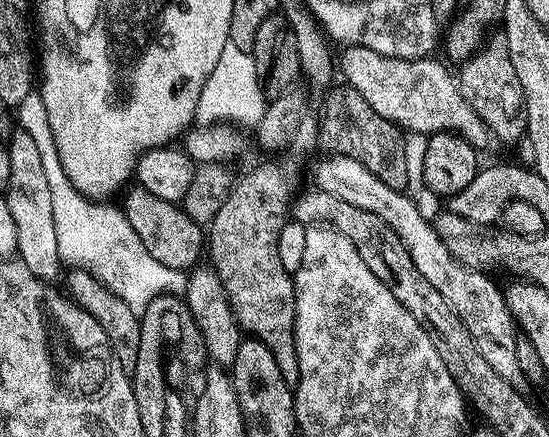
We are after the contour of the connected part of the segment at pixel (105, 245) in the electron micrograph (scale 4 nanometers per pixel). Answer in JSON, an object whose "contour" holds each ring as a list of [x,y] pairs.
{"contour":[[[32,92],[16,108],[17,125],[32,136],[32,141],[40,151],[44,176],[48,176],[48,188],[52,190],[52,221],[56,224],[56,244],[63,263],[67,267],[84,270],[96,276],[132,312],[141,315],[152,304],[156,296],[165,294],[181,295],[186,288],[187,275],[176,268],[168,268],[155,260],[152,252],[144,248],[140,236],[136,236],[132,224],[128,224],[125,209],[113,206],[110,200],[91,200],[78,191],[68,178],[60,156],[56,152],[56,140],[52,136],[52,124],[48,122],[48,108],[44,106],[41,93]]]}

